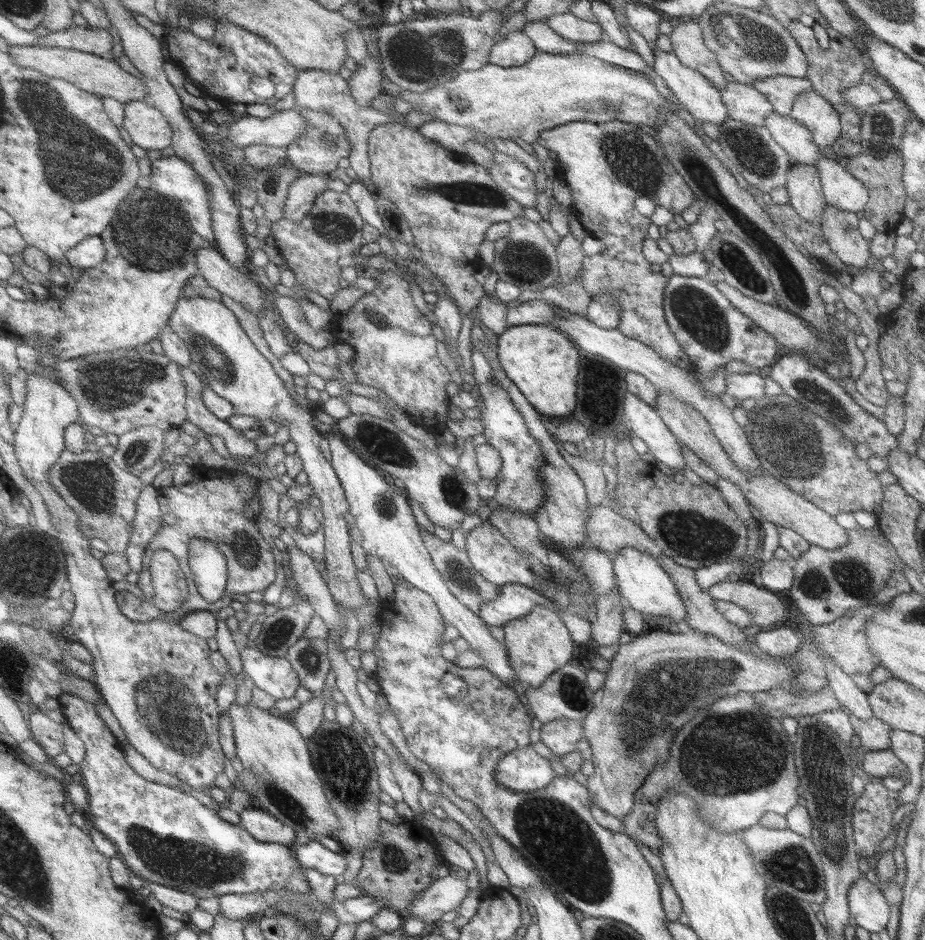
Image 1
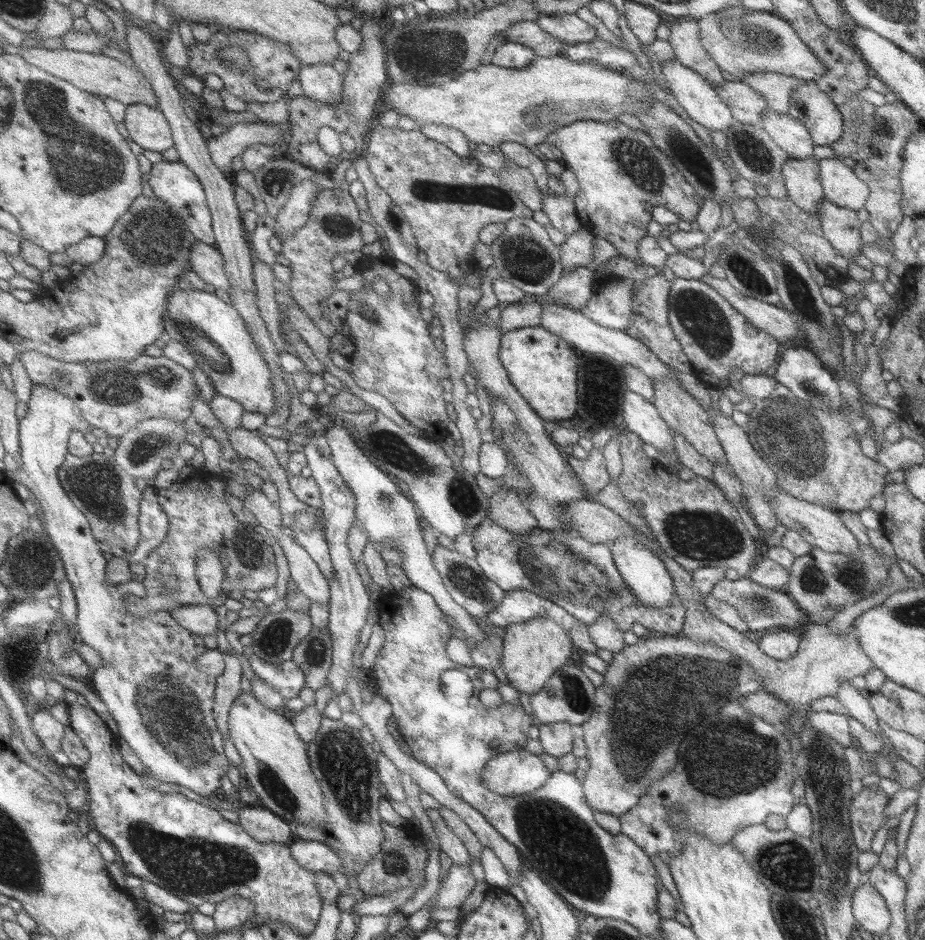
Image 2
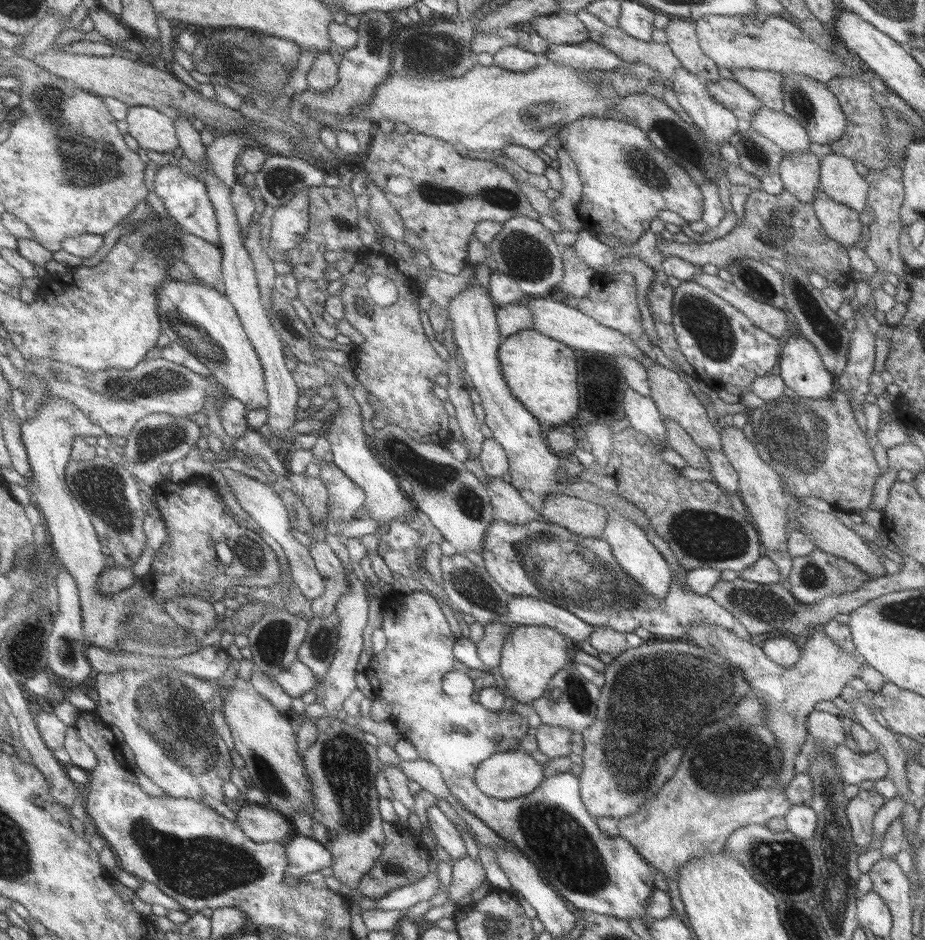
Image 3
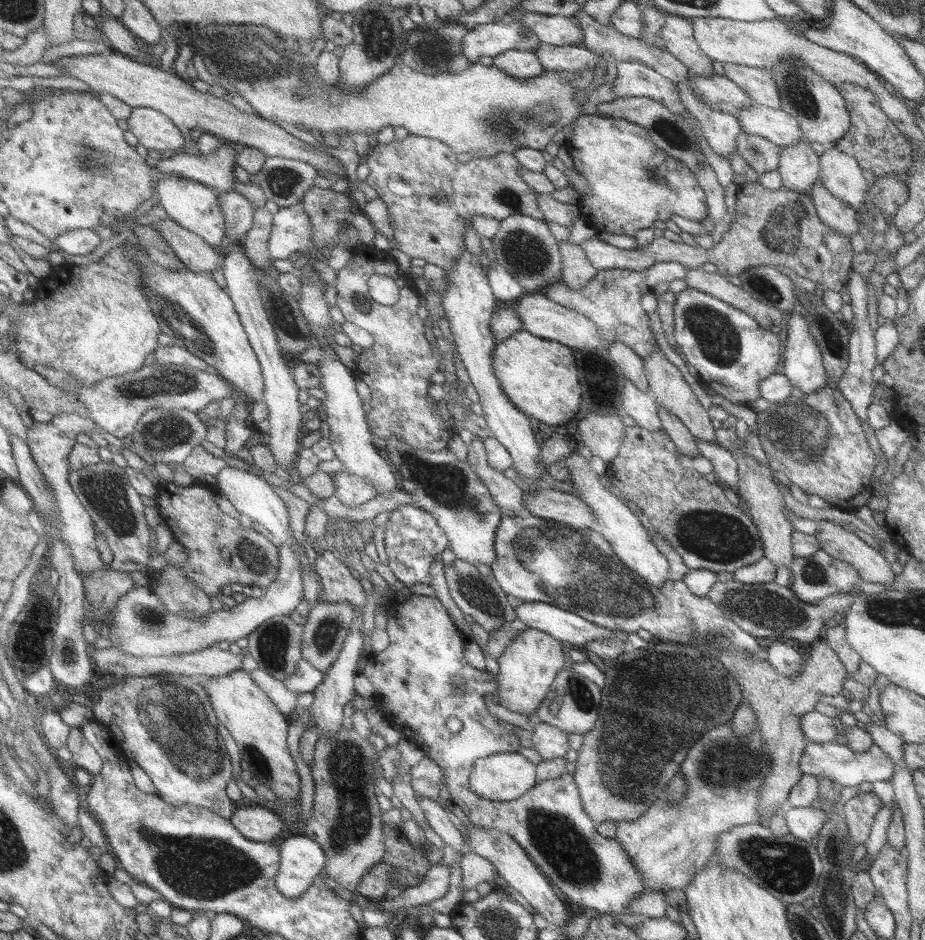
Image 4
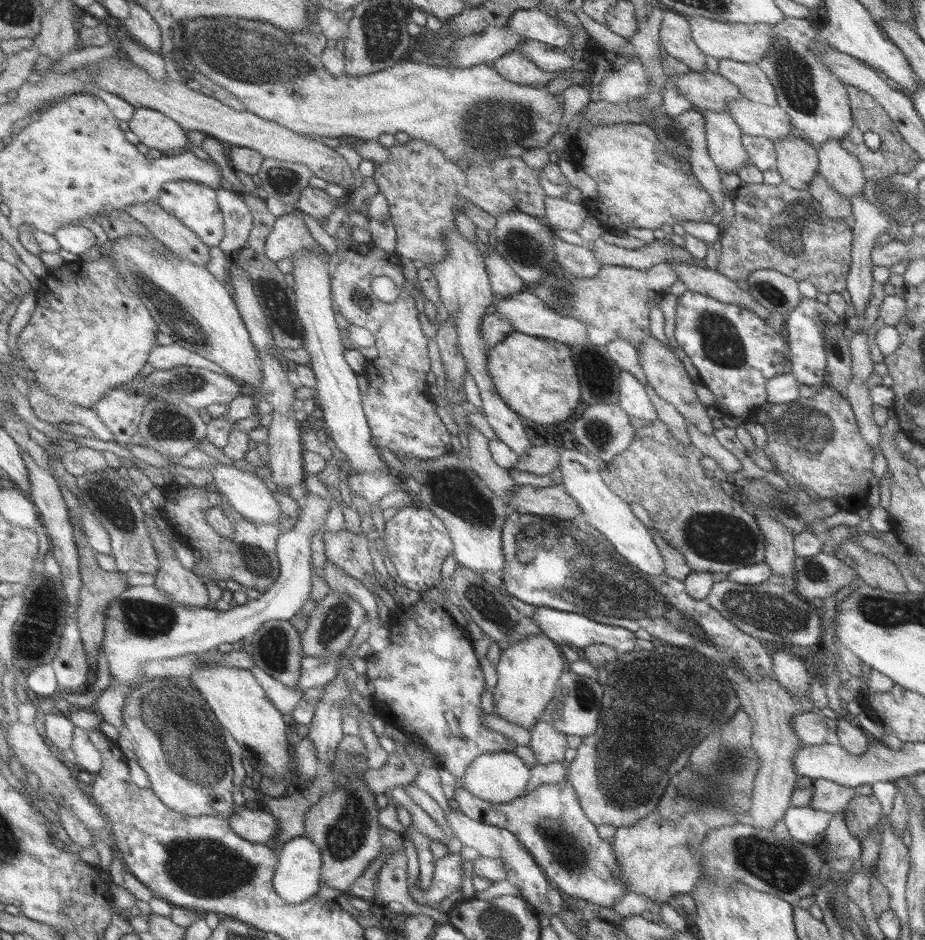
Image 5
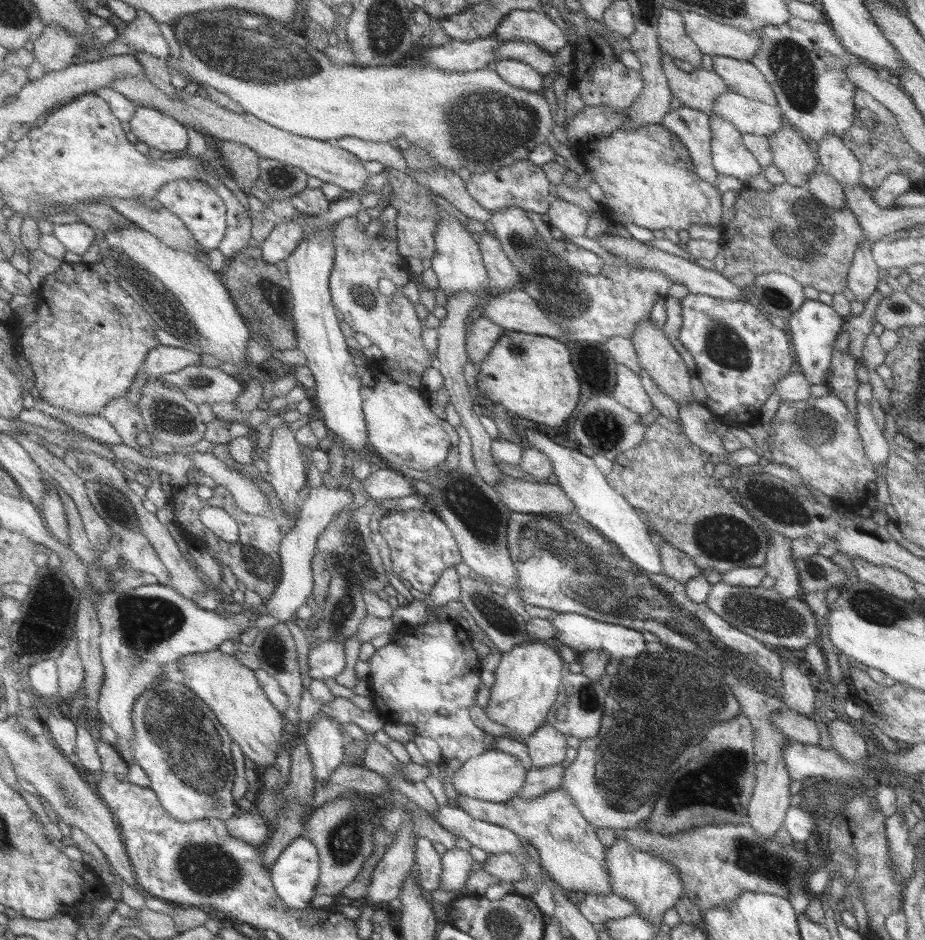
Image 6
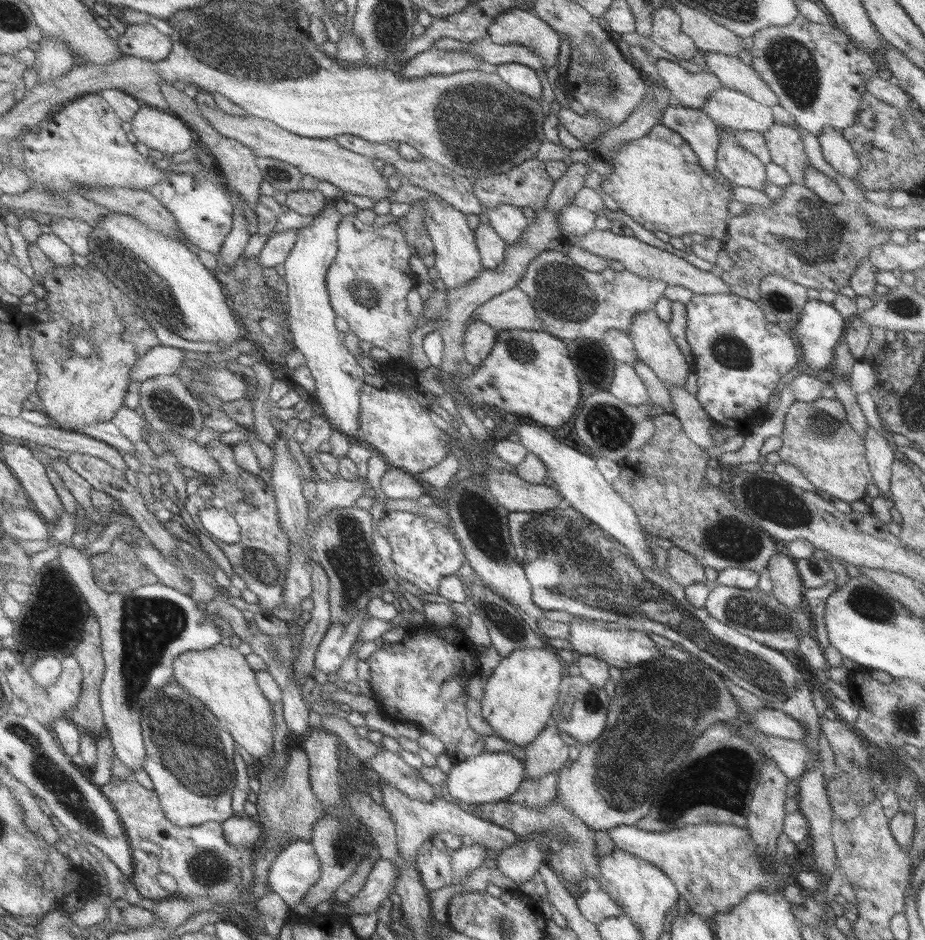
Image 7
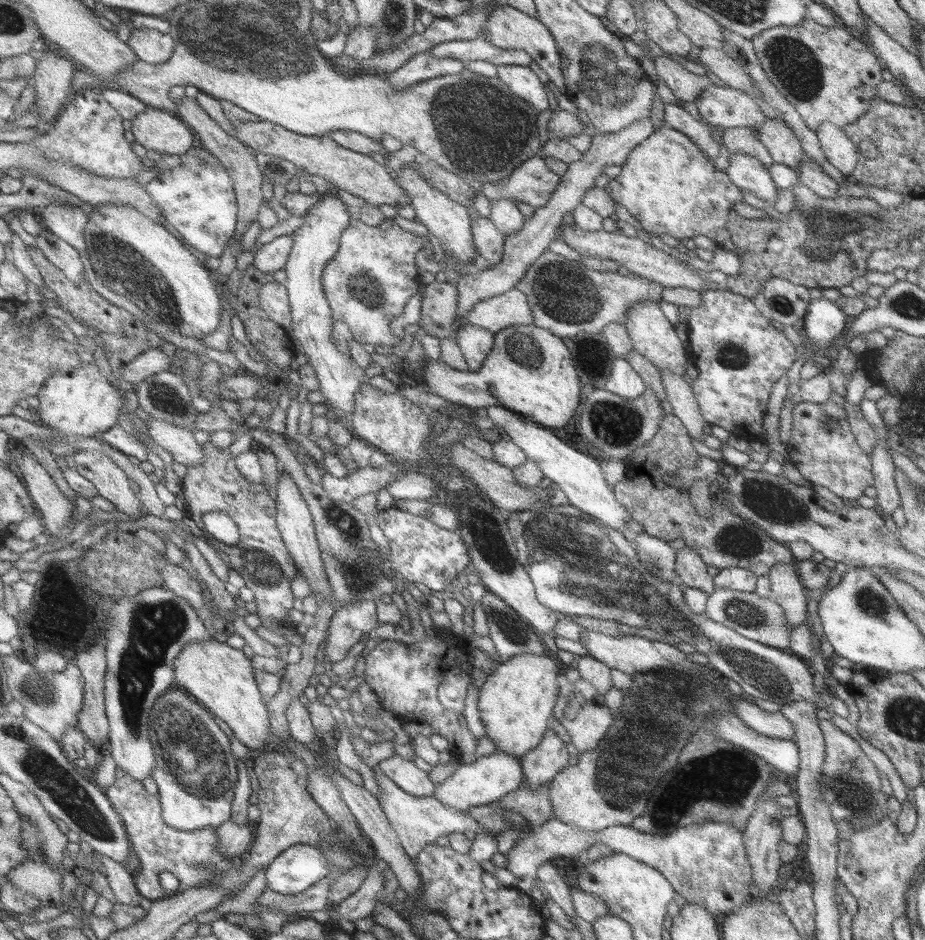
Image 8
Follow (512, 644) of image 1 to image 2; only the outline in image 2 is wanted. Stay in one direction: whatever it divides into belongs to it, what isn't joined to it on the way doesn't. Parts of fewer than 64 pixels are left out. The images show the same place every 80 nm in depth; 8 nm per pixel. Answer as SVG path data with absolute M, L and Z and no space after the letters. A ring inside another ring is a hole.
M538 616L533 620L508 624L502 629L500 672L505 682L521 694L539 692L558 668L572 662L576 656L567 631L555 624L551 617Z

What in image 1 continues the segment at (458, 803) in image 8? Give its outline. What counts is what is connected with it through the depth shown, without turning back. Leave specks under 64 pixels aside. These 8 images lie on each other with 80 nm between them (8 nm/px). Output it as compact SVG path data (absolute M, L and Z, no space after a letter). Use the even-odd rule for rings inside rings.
M530 745L503 755L494 770L494 781L499 786L519 792L545 789L552 782L551 778L549 762L537 756Z

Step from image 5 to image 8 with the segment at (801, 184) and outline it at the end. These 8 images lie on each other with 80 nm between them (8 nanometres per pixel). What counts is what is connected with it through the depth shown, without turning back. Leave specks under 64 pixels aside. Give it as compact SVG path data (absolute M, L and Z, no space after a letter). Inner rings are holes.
M767 119L754 128L754 133L775 164L787 166L798 174L799 161L803 159L802 148L791 129L787 128L783 121Z

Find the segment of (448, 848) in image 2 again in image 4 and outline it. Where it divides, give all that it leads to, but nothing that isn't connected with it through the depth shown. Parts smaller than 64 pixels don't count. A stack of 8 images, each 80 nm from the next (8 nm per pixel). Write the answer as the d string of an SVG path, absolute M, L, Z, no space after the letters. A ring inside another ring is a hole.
M418 795L421 808L425 811L430 828L442 839L446 847L451 846L457 855L464 852L466 840L461 836L459 828L449 820L449 812L437 801Z

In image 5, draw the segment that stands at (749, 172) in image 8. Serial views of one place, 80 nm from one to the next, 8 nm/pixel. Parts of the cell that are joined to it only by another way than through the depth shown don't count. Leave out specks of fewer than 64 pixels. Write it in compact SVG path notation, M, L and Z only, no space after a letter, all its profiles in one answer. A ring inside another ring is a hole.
M694 108L704 120L706 149L717 170L735 174L744 164L749 164L743 150L742 132L726 111L710 111Z

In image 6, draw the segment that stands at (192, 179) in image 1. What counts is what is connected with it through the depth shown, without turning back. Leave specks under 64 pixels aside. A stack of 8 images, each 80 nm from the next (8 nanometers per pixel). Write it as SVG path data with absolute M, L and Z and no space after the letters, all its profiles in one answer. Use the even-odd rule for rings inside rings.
M175 180L158 190L156 199L171 212L174 212L192 232L193 238L204 250L217 250L226 238L228 229L227 209L224 200L215 188L201 180Z

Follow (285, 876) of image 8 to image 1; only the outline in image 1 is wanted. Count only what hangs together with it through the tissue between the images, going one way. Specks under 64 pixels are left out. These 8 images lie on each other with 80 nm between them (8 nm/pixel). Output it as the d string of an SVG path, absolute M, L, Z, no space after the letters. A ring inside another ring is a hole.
M309 841L302 846L295 846L298 862L305 869L315 870L324 876L342 877L347 870L345 853L335 854L325 848L320 841Z

